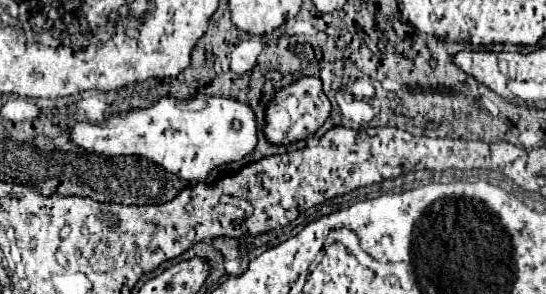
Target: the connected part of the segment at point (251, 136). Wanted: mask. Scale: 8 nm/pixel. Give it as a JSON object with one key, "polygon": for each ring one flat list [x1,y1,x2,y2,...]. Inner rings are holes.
{"polygon":[[161,97,151,107,111,115,103,125,81,121,69,129,69,139,81,149,105,157,141,155,185,181,207,181,213,169,237,163,257,147,257,123,251,105,231,97,207,97,203,109,185,109,173,97]]}

